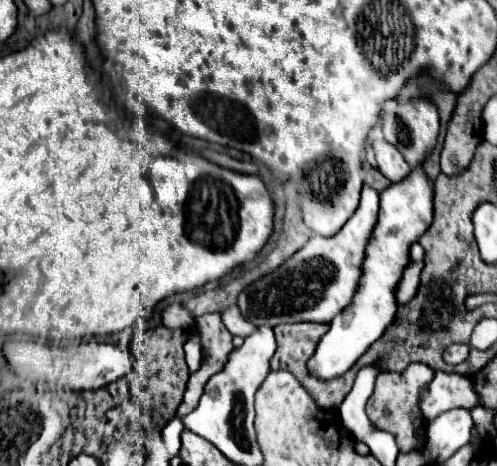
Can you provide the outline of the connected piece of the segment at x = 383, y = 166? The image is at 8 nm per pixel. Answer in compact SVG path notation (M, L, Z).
M374 141L372 147L376 151L376 161L378 161L380 173L384 177L388 177L392 183L402 181L412 173L412 167L402 159L402 155L398 155L394 145L390 145L388 141Z

